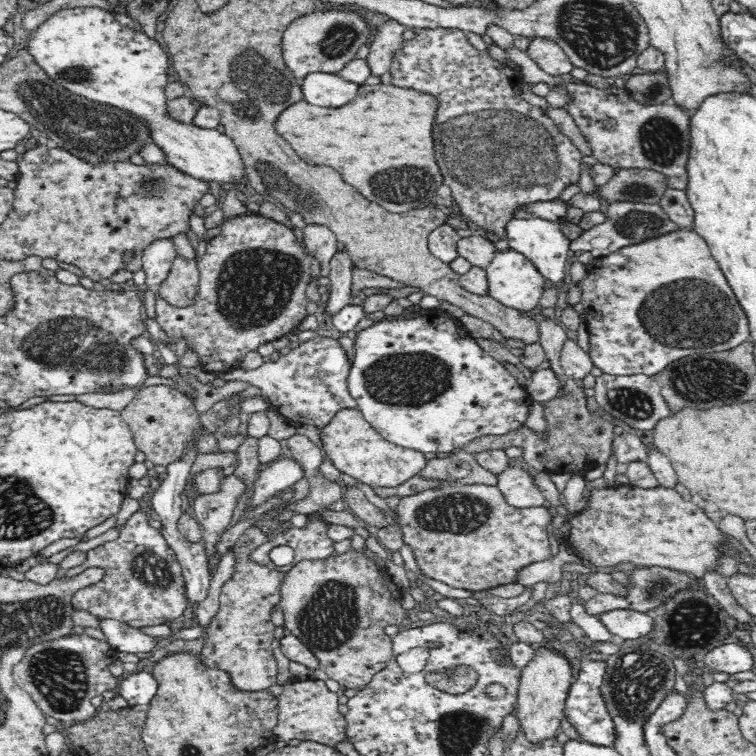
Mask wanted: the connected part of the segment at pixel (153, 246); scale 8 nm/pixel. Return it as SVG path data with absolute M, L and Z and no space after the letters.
M158 238L152 240L143 250L142 269L146 273L145 286L158 288L166 280L172 262L176 256L176 249L171 238Z

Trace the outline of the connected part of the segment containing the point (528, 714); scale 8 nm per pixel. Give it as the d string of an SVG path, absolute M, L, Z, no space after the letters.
M540 647L534 657L521 669L518 681L518 718L521 729L531 742L542 742L550 736L556 736L560 722L564 718L564 710L572 684L573 668L571 662L557 650Z

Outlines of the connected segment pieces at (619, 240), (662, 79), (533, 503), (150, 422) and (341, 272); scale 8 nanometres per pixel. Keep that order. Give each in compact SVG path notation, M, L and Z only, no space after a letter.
M618 201L606 204L606 222L598 224L592 229L584 231L581 237L569 244L569 249L575 252L591 252L594 257L606 256L633 244L664 236L669 232L679 229L673 221L669 220L667 213L659 206L659 203L644 204L634 201Z
M665 70L627 76L625 88L630 97L642 105L662 104L671 99Z
M508 467L498 476L497 487L506 503L516 508L541 507L544 496L532 483L532 477L520 467Z
M166 385L140 388L119 413L131 431L137 450L144 452L146 458L156 466L165 467L178 460L188 438L192 438L193 431L200 429L199 412L190 399Z
M337 251L332 257L329 271L329 293L325 296L327 298L324 307L326 316L332 318L352 302L352 270L354 267L352 259L346 251L343 253Z

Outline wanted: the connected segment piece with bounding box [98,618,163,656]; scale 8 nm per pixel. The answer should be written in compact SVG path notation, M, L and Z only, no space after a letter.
M98 618L99 628L106 637L107 644L112 647L116 652L127 652L135 655L143 656L149 655L154 648L157 647L158 640L163 638L152 638L142 634L140 629L131 628L128 624L122 623L112 618Z

